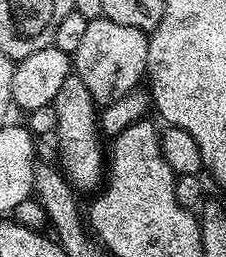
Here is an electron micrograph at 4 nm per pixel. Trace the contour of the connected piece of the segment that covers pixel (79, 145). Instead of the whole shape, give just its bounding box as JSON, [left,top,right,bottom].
[52,72,105,191]

